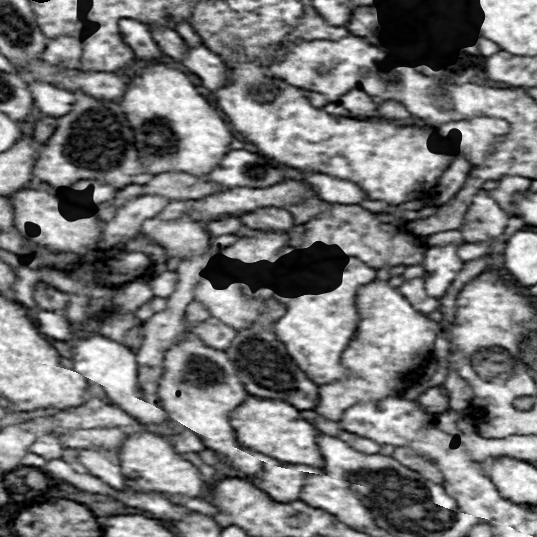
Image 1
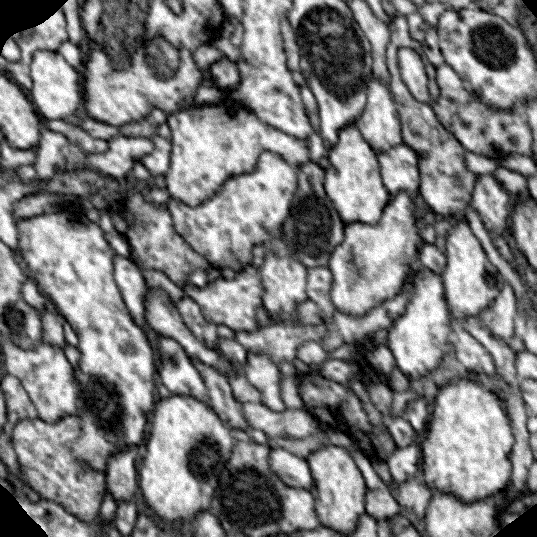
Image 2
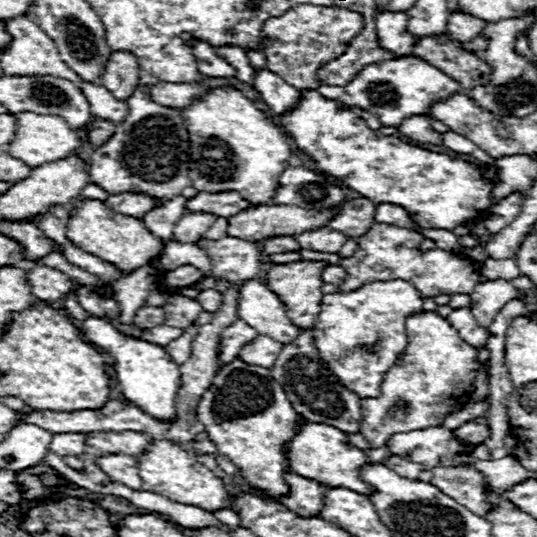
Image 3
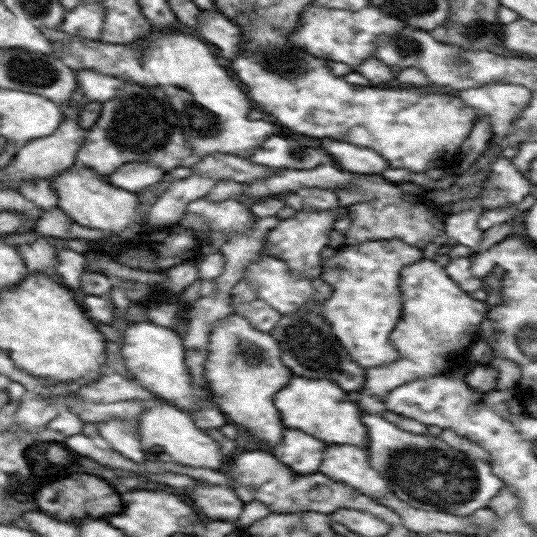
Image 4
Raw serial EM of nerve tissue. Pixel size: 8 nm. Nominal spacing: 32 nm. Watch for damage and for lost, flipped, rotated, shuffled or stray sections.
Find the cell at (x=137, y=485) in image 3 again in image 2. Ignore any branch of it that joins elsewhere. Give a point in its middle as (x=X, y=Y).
(x=497, y=317)

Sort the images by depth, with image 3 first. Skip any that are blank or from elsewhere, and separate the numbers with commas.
3, 1, 4, 2

